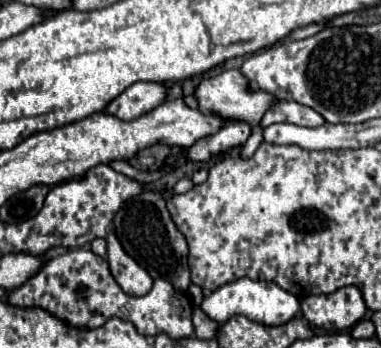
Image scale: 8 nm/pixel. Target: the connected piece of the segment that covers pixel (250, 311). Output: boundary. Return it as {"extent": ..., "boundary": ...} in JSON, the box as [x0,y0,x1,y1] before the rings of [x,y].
{"extent":[201,277,299,327],"boundary":[[[243,277],[237,281],[225,283],[217,291],[213,291],[209,297],[205,297],[201,303],[201,309],[217,323],[227,321],[231,315],[245,315],[261,325],[273,327],[273,325],[283,325],[289,319],[293,319],[299,313],[299,301],[295,295],[281,289],[273,281],[253,281],[253,279]]]}

